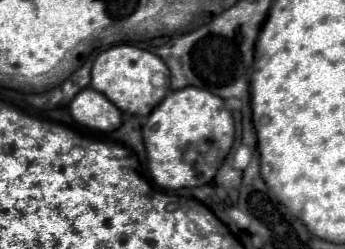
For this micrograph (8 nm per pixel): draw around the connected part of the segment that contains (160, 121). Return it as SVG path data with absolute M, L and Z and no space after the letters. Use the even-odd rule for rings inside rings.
M187 86L170 92L142 128L152 180L166 190L212 182L234 142L234 120L224 100L204 88Z

